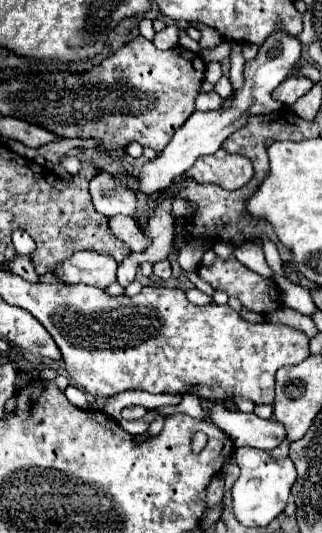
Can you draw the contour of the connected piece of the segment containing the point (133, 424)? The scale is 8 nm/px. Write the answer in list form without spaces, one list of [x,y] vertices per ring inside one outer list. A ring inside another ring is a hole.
[[[148,411],[148,413],[146,413],[142,419],[138,419],[138,421],[126,421],[126,419],[120,419],[118,423],[120,423],[120,427],[122,427],[124,431],[128,431],[128,433],[132,433],[132,435],[144,435],[144,433],[148,431],[150,423],[152,423],[156,417],[158,417],[156,411]]]

